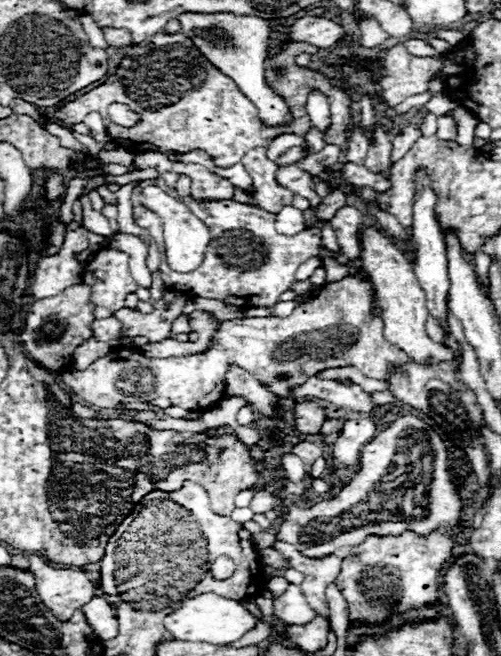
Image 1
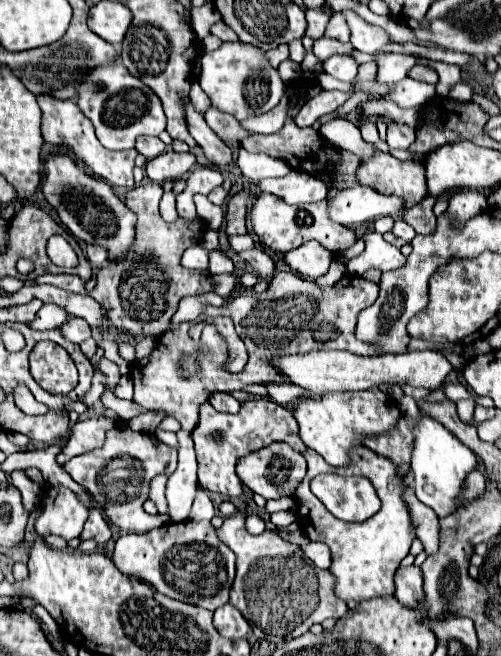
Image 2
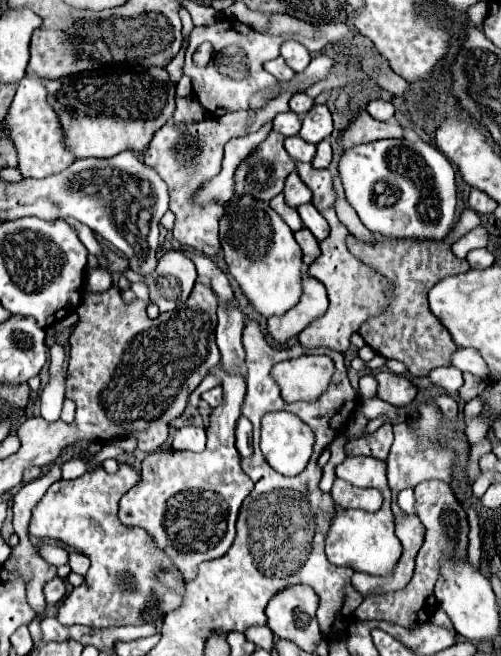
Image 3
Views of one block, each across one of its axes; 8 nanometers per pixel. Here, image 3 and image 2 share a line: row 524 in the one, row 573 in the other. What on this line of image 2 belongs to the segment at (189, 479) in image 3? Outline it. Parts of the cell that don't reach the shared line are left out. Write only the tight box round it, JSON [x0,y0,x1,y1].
[112,520,234,610]

